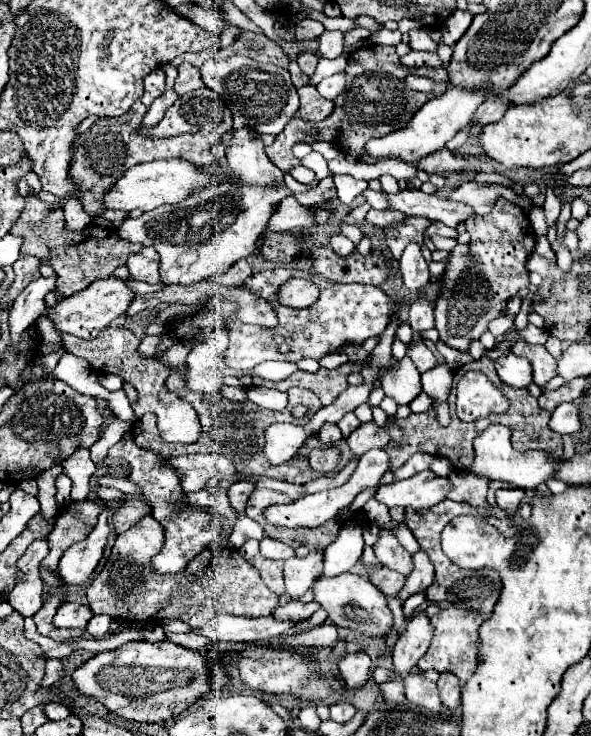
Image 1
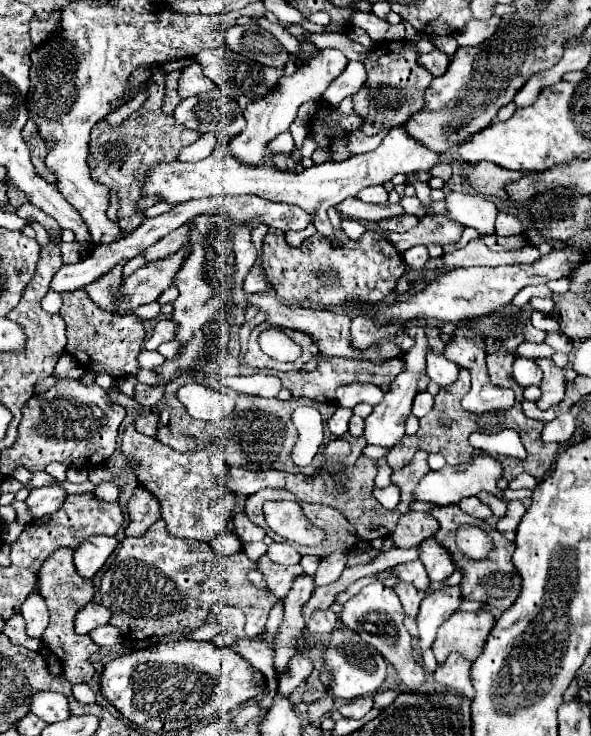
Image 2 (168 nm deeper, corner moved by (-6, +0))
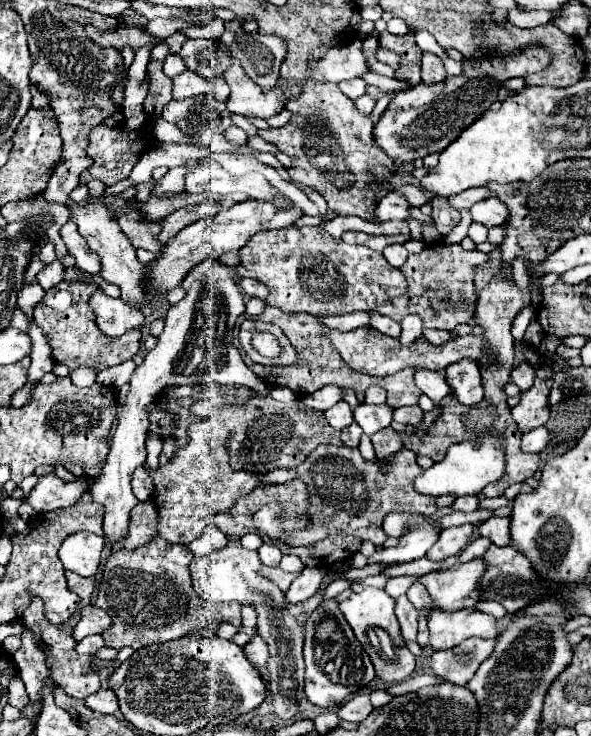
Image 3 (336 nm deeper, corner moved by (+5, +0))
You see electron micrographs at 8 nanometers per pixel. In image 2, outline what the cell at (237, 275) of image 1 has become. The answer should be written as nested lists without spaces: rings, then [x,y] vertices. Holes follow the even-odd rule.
[[[252,266],[246,280],[244,280],[244,292],[252,294],[252,292],[264,292],[268,288],[268,282],[262,274],[262,270],[258,266]]]

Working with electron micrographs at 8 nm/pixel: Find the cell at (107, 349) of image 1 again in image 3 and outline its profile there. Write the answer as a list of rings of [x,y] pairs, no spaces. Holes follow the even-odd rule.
[[[61,282],[45,292],[43,302],[35,308],[35,322],[43,328],[43,332],[49,336],[49,346],[53,348],[53,358],[59,364],[69,366],[71,370],[79,366],[91,366],[97,370],[121,364],[125,360],[131,360],[139,348],[141,348],[141,332],[131,330],[129,334],[123,334],[121,338],[109,338],[105,336],[97,324],[93,310],[85,302],[85,288],[101,288],[99,284],[81,284],[81,282]]]

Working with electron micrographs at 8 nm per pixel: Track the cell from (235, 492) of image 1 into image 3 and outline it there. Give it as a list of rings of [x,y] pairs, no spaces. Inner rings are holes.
[[[229,538],[227,546],[213,552],[211,554],[213,560],[205,560],[203,558],[195,558],[193,564],[191,564],[191,576],[193,576],[193,588],[195,592],[209,600],[209,602],[237,602],[237,604],[251,604],[257,612],[257,634],[267,642],[269,646],[269,692],[271,692],[271,698],[273,698],[273,710],[275,710],[275,716],[281,718],[281,720],[291,720],[297,716],[297,708],[299,708],[299,702],[303,698],[303,632],[297,624],[297,618],[291,616],[287,612],[287,616],[283,616],[283,608],[285,608],[285,594],[271,582],[267,580],[265,576],[259,574],[261,570],[261,560],[257,556],[257,552],[251,552],[251,550],[245,550],[239,542],[239,538]]]

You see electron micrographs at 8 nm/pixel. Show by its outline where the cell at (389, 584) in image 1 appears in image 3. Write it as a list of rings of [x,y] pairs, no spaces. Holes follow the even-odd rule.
[[[407,596],[397,598],[395,614],[401,624],[401,634],[405,640],[417,640],[417,610],[413,604],[407,600]]]

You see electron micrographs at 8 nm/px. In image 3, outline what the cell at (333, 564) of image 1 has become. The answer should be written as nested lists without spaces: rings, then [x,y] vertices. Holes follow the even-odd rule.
[[[305,568],[293,580],[289,590],[285,592],[287,602],[289,604],[299,604],[299,602],[305,602],[307,598],[311,598],[319,590],[319,584],[321,584],[325,572],[327,572],[327,568]]]

